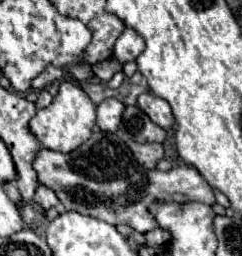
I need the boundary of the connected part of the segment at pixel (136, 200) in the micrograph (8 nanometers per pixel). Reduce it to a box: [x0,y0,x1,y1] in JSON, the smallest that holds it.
[33,131,215,233]

